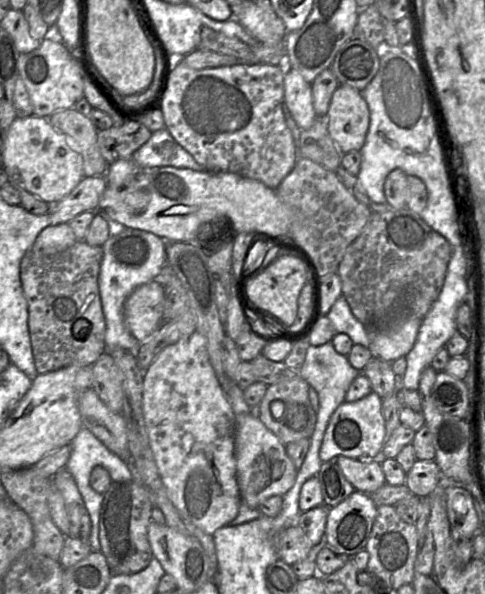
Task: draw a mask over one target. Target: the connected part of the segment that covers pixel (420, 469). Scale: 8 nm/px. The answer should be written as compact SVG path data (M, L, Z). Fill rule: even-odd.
M417 459L406 474L405 484L418 497L430 496L442 484L442 475L434 460Z

